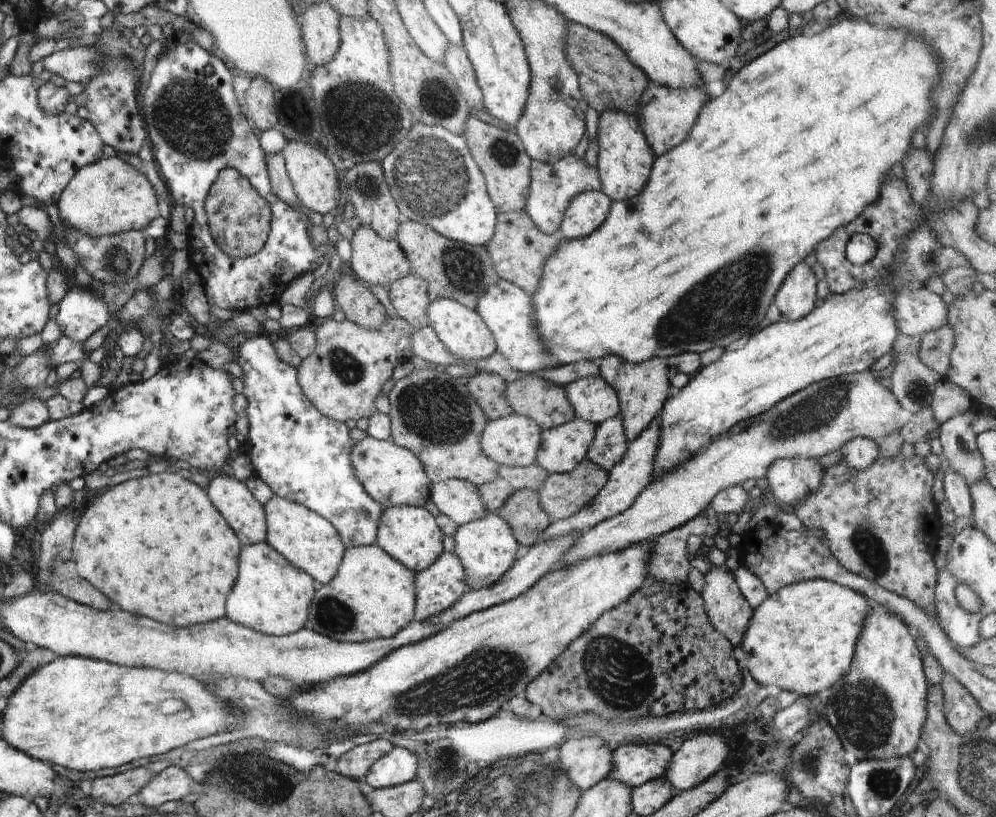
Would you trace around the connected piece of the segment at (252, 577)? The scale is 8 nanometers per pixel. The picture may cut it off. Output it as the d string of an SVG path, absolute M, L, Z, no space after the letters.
M266 542L242 546L237 580L225 603L226 617L261 634L290 635L305 627L317 589L312 577L290 565Z

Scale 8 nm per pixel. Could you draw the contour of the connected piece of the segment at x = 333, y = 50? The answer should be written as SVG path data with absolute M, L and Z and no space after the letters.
M327 1L305 6L303 18L301 32L309 66L328 64L340 49L341 17Z

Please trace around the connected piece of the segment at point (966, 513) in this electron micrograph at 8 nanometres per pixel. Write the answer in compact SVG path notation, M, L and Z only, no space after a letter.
M948 470L944 477L944 494L946 502L950 505L952 512L957 518L968 518L974 516L974 504L966 485L965 479L961 475L956 475Z

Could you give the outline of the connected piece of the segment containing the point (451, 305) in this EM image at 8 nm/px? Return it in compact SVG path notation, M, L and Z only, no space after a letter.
M436 299L427 309L428 325L436 332L438 339L458 361L477 361L490 359L497 347L482 318L470 308L451 299Z

